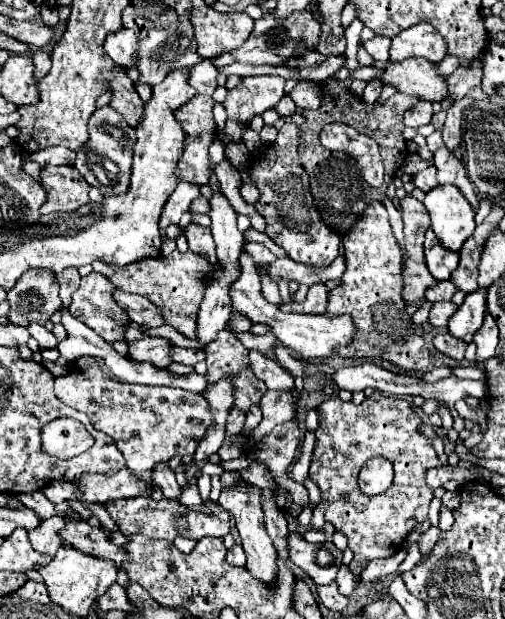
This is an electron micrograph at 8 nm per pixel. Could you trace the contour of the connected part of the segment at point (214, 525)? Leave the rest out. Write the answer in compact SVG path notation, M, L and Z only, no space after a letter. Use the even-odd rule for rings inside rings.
M144 497L120 499L118 501L118 515L112 515L112 519L124 535L142 533L150 539L166 539L166 541L174 541L178 535L186 537L186 539L196 539L196 541L206 535L224 537L230 531L230 515L226 511L222 511L218 515L206 515L206 513L186 509L182 503L170 501L170 499L154 501L152 497L150 499L144 499Z

